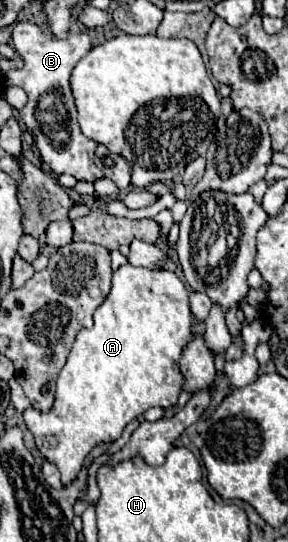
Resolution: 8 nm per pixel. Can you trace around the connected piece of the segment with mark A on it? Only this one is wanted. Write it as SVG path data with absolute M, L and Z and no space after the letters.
M122 265L112 275L112 289L106 301L94 311L94 327L82 329L72 345L72 351L56 381L54 405L48 413L36 409L24 411L24 421L34 435L36 447L44 459L52 461L62 473L62 485L72 485L88 453L100 443L112 443L120 439L124 427L144 415L150 407L162 407L170 411L178 403L178 395L184 385L178 361L184 345L192 339L192 321L188 291L172 271L152 271L144 267Z

